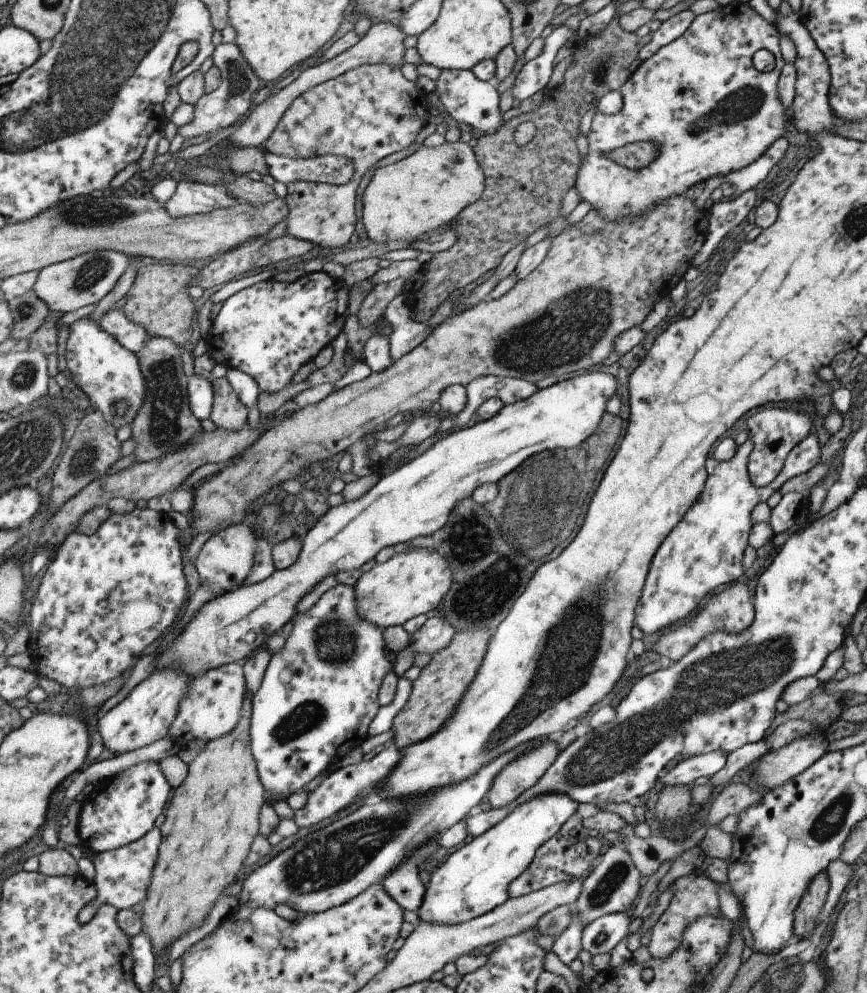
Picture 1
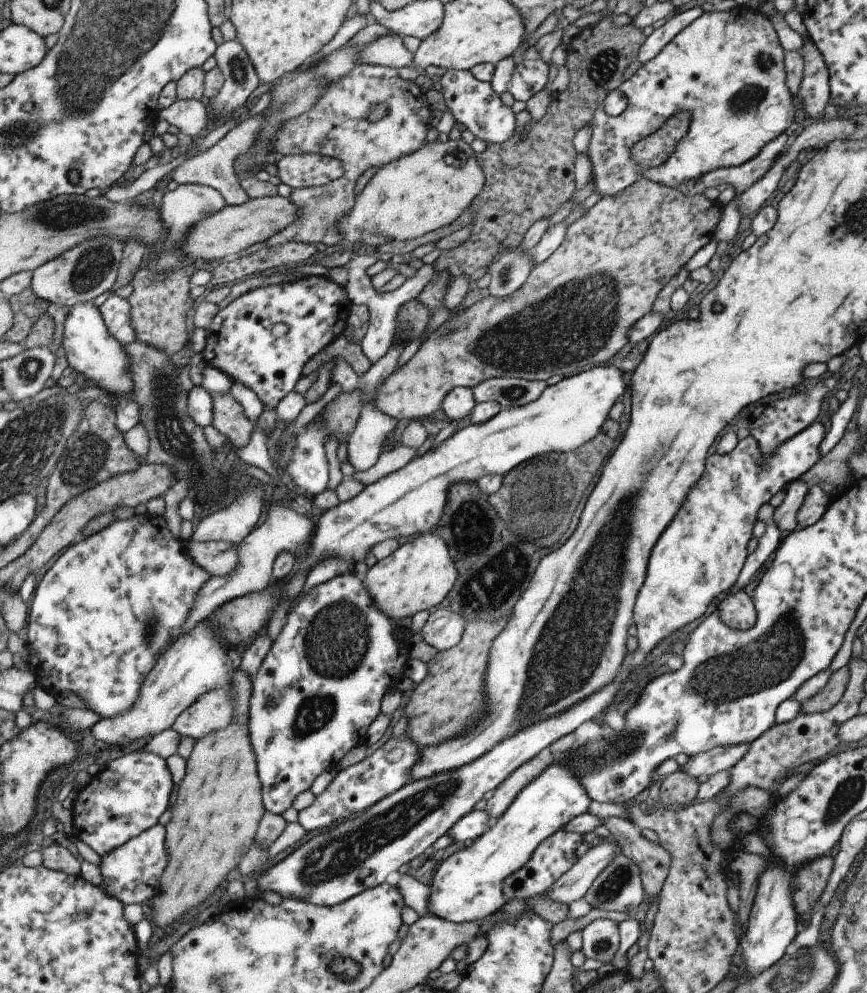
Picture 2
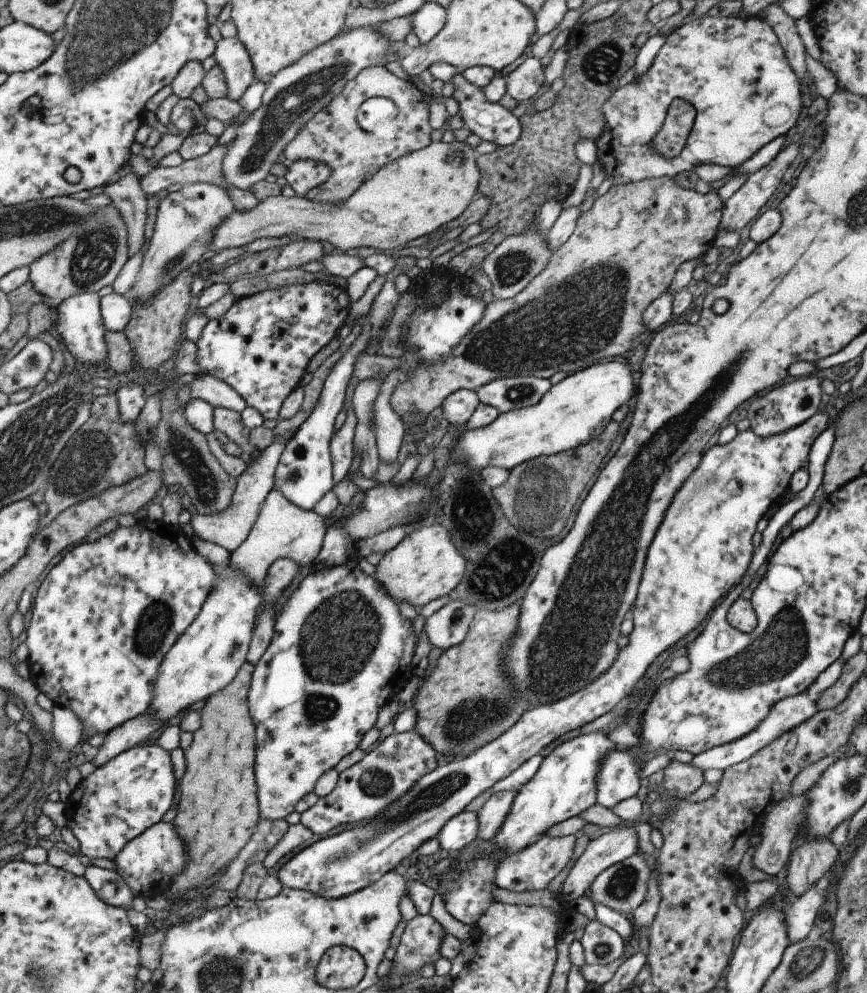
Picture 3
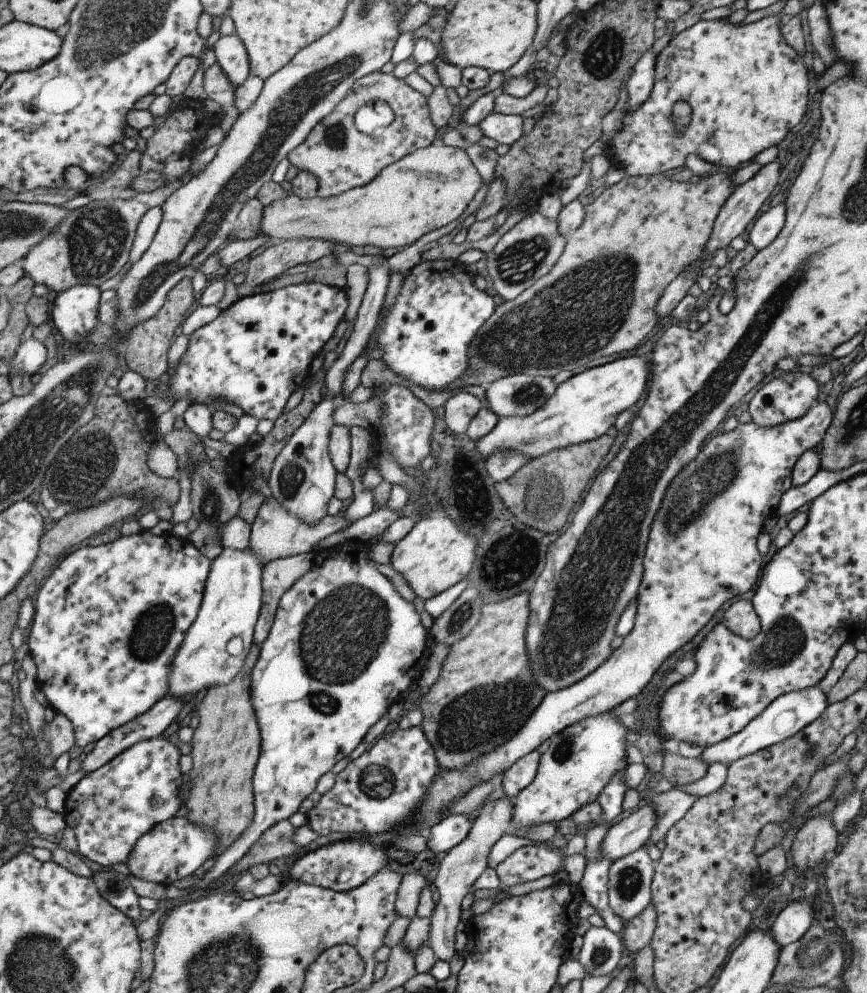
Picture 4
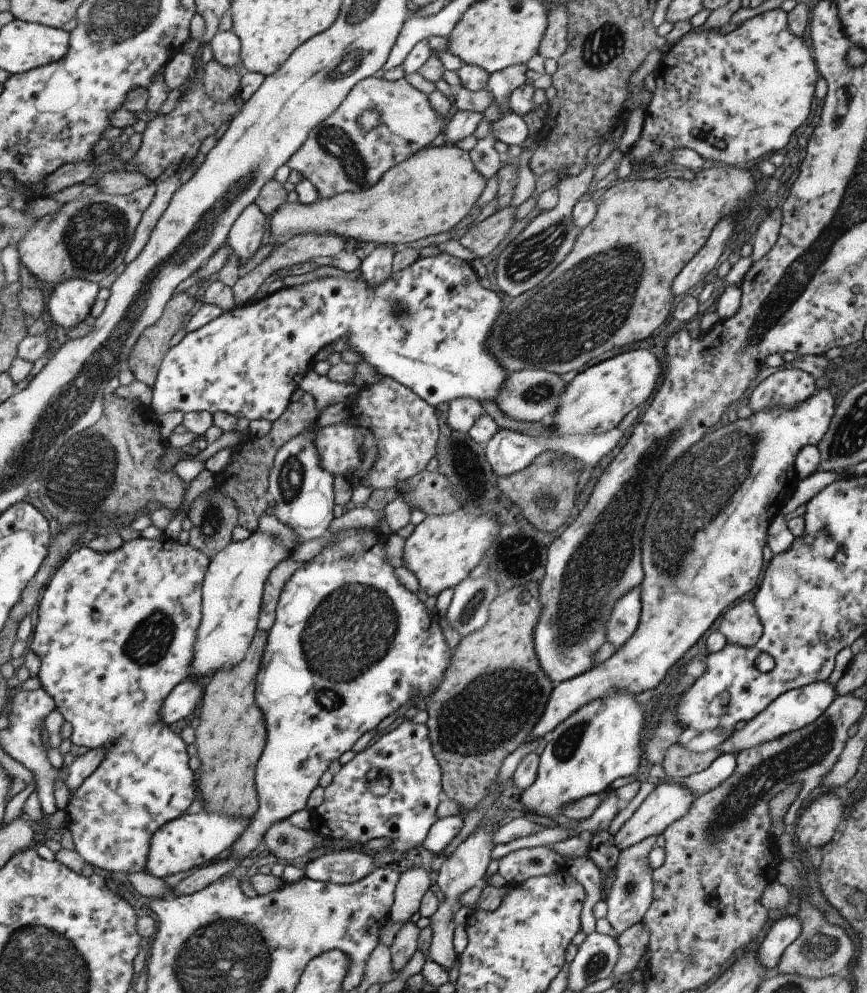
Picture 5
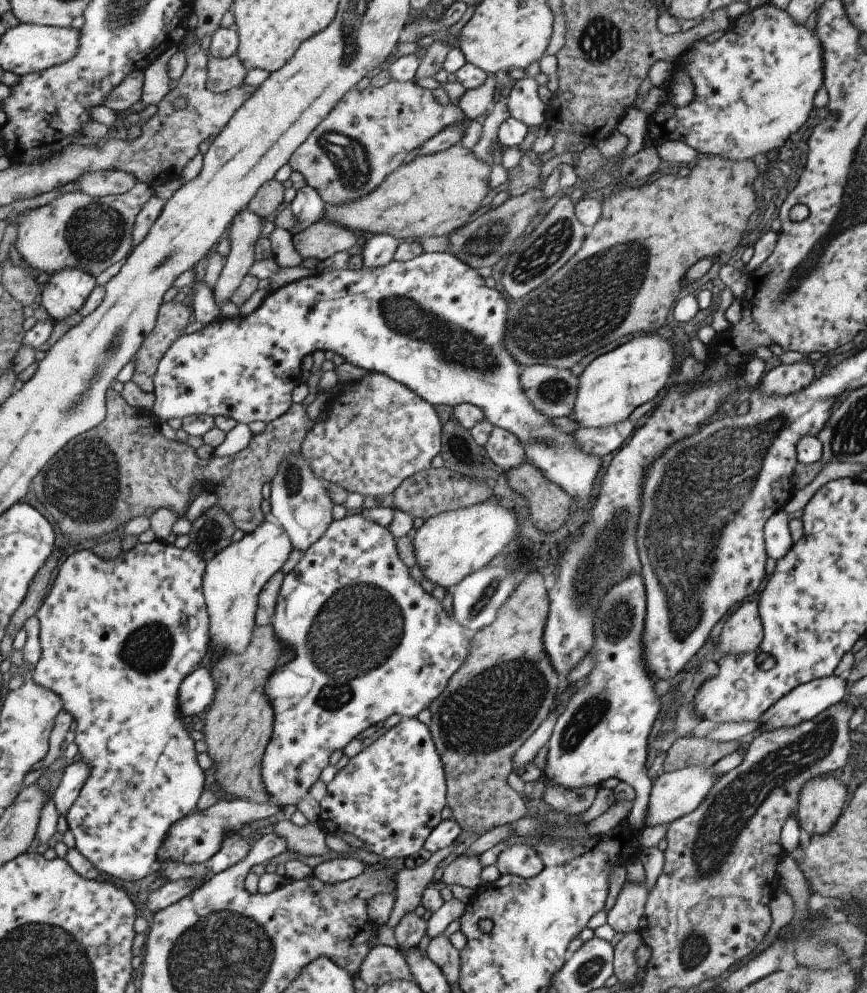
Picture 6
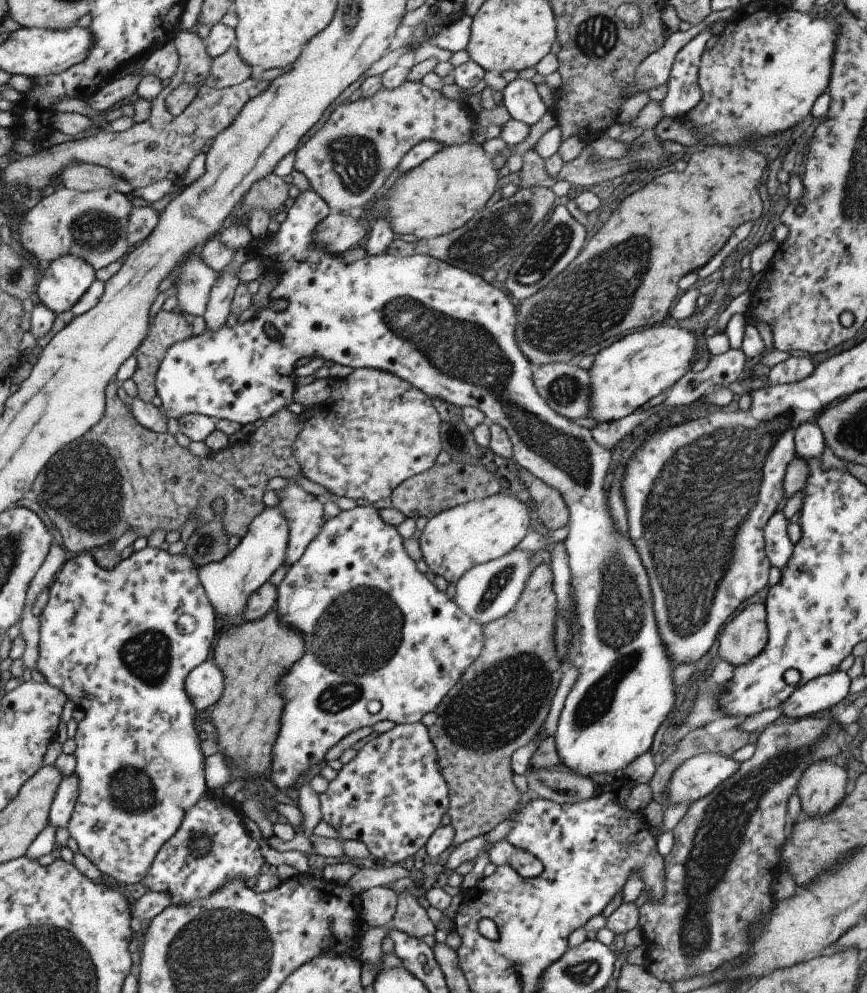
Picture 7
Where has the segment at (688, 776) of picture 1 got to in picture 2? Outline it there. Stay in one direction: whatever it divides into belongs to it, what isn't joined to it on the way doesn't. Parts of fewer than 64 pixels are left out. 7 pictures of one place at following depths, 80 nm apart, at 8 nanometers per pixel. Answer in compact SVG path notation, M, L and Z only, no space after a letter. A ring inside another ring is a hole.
M748 744L735 745L732 747L715 747L708 751L690 754L688 751L687 761L679 766L680 771L693 777L711 776L716 772L730 769L746 752Z

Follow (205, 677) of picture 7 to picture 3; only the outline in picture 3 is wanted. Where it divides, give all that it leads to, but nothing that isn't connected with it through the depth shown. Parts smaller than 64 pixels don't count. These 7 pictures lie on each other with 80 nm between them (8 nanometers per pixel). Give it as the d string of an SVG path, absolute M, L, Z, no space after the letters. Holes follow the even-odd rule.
M145 714L125 721L106 734L104 741L99 746L99 752L97 752L91 762L97 767L105 764L107 760L118 755L120 752L135 746L135 744L139 744L155 729L161 729L162 724L147 717Z

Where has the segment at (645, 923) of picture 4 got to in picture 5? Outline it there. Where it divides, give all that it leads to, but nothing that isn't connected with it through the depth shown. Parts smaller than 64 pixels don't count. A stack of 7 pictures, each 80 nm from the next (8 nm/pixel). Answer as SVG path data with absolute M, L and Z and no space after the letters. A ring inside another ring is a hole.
M641 921L618 933L616 938L618 959L611 977L631 972L635 968L639 957L647 949L649 933L648 928Z

